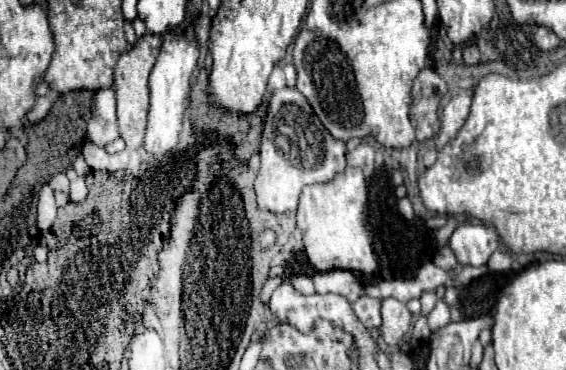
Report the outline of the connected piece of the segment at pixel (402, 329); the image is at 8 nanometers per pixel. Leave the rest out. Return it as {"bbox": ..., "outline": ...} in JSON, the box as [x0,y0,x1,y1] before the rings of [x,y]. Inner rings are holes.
{"bbox":[381,298,413,346],"outline":[[[385,298],[381,304],[381,336],[389,346],[399,346],[413,326],[413,314],[395,298]]]}

